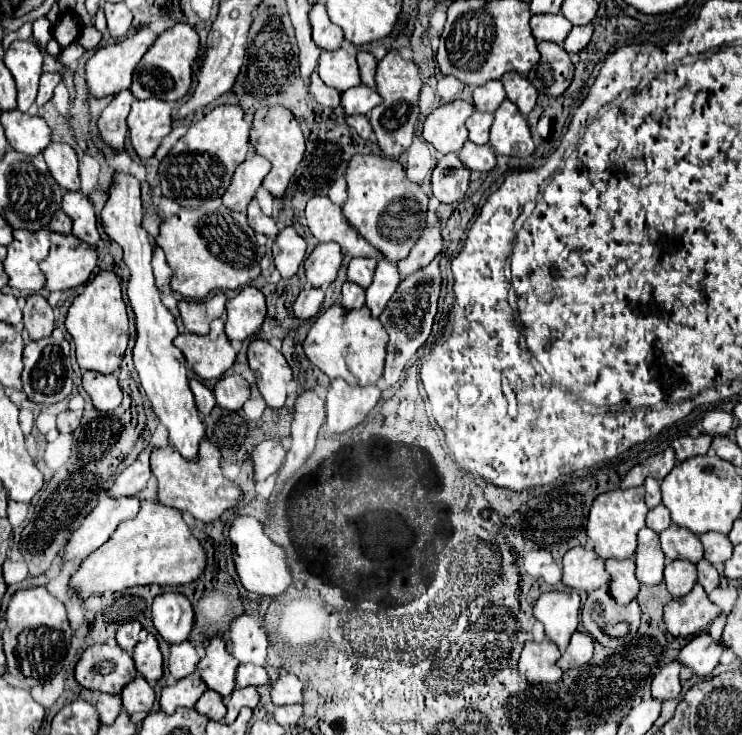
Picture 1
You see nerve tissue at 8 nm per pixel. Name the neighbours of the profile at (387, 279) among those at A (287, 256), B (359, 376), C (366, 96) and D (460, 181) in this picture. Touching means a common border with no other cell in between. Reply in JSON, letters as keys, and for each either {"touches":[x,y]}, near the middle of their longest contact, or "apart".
{"A":"apart","B":{"touches":[370,312]},"C":"apart","D":"apart"}

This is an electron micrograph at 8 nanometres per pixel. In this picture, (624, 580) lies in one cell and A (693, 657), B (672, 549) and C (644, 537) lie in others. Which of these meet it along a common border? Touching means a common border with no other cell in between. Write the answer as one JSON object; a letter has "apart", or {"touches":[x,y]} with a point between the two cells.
{"A":"apart","B":"apart","C":{"touches":[635,572]}}

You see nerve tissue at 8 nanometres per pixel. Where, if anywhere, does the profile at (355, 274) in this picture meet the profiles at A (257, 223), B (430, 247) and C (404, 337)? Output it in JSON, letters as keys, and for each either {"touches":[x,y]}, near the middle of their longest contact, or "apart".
{"A":"apart","B":"apart","C":"apart"}

